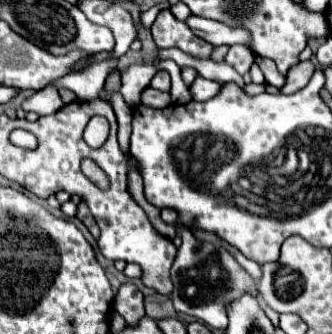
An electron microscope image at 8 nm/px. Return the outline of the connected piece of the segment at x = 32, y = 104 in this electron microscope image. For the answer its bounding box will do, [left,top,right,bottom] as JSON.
[22,87,64,115]

